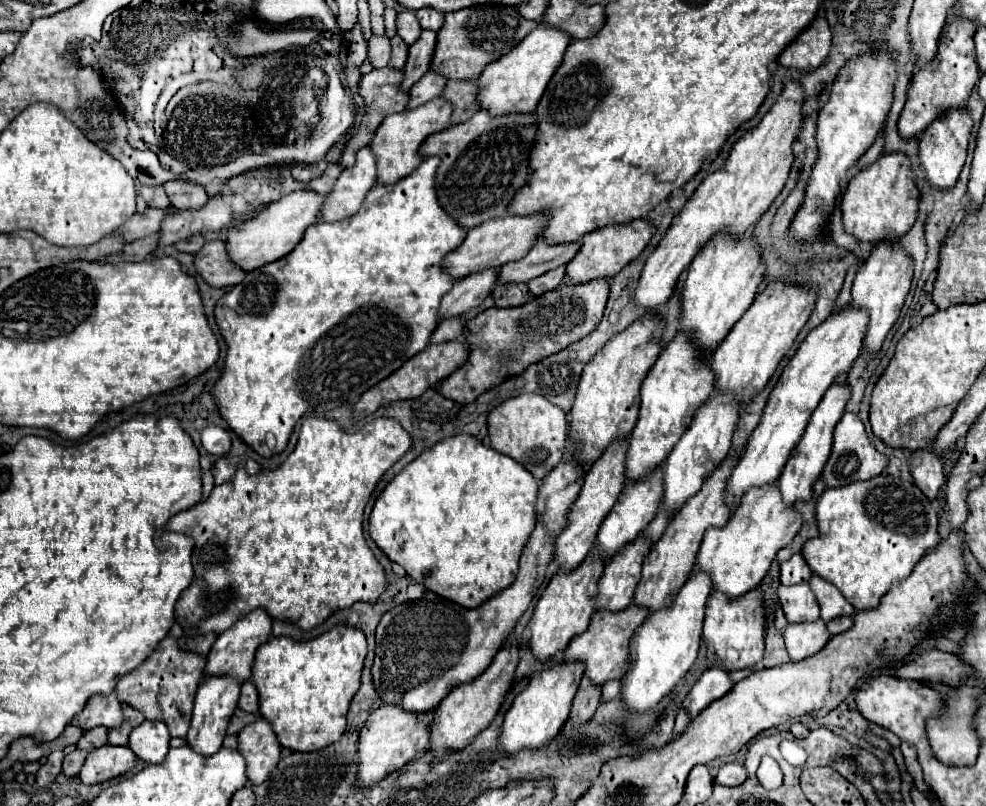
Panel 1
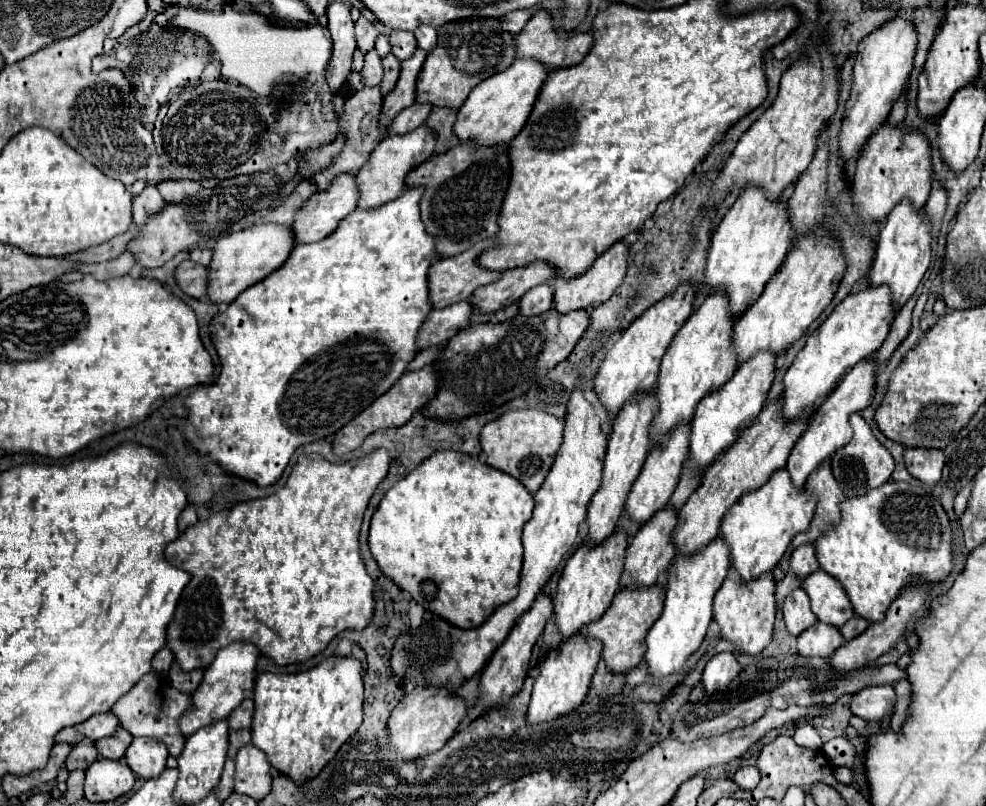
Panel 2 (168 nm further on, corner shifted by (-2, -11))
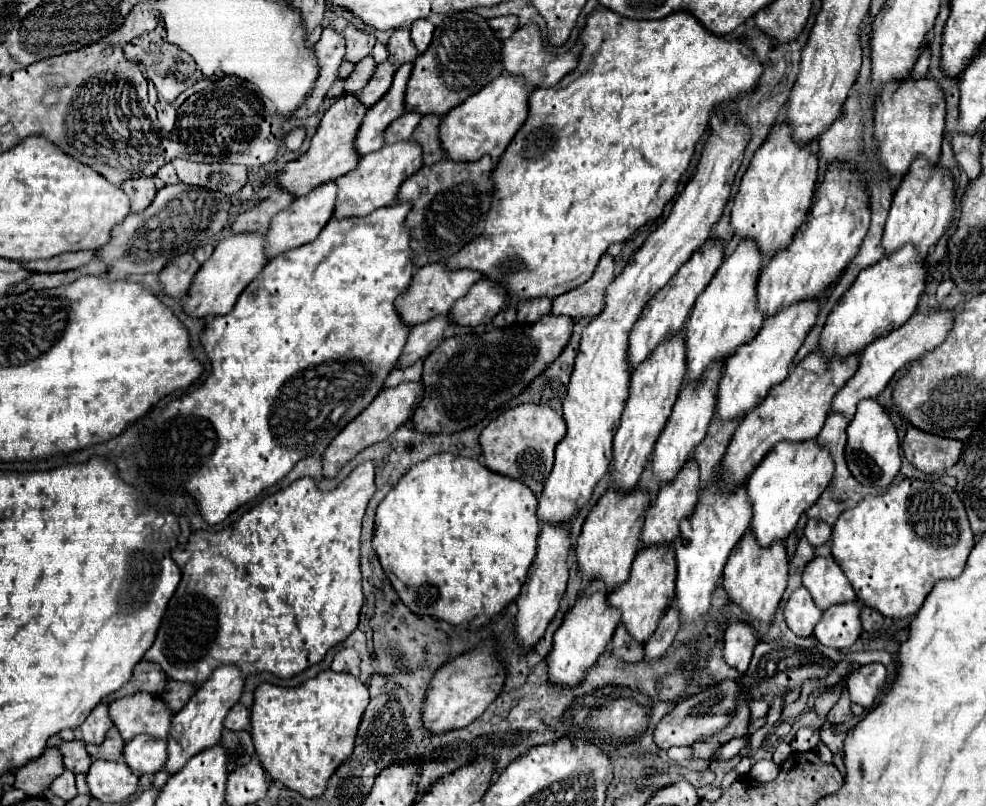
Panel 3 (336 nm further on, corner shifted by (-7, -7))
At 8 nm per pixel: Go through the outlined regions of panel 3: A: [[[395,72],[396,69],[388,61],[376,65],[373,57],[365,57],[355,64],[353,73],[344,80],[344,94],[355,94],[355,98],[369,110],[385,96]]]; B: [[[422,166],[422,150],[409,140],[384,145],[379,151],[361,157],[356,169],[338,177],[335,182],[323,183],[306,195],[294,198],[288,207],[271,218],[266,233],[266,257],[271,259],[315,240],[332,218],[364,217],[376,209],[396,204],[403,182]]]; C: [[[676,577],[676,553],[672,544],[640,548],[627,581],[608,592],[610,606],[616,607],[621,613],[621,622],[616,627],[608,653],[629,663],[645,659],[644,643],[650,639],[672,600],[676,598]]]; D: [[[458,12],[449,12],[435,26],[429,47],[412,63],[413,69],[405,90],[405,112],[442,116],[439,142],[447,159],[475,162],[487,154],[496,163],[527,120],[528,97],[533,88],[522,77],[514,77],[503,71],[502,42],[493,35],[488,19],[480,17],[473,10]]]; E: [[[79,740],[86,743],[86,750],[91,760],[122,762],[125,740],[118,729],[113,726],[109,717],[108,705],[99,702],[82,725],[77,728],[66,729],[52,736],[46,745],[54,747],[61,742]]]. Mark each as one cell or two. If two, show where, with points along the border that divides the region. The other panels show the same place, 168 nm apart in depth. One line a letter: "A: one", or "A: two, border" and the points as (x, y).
A: two, border (376, 65), (372, 70), (372, 75), (365, 84), (354, 93)
B: two, border (335, 182), (337, 190), (332, 217)
C: two, border (621, 621), (626, 631), (633, 638), (643, 643)
D: two, border (504, 72), (473, 94), (442, 116)
E: two, border (113, 726), (104, 735), (99, 744), (86, 744)

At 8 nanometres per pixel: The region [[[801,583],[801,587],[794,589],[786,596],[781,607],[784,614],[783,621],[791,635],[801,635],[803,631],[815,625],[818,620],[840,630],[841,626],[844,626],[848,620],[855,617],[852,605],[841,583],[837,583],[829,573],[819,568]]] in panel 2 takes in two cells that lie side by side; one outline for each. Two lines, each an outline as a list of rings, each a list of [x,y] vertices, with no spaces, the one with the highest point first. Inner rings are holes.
[[[819,568],[801,583],[802,589],[808,594],[812,612],[819,621],[840,630],[841,626],[855,617],[841,583],[837,583],[829,573]]]
[[[802,587],[794,589],[786,596],[783,603],[781,607],[784,614],[783,621],[791,635],[801,635],[803,631],[815,625],[819,620],[812,612],[808,594]]]

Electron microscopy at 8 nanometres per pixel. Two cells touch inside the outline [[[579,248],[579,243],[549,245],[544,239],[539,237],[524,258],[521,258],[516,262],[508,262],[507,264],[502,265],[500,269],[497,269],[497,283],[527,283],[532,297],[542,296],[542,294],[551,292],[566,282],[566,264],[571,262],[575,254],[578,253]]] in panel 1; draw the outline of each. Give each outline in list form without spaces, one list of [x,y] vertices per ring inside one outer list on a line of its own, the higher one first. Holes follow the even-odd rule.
[[[539,237],[524,258],[497,269],[497,283],[527,283],[550,270],[566,267],[579,248],[579,243],[549,245]]]
[[[560,266],[530,280],[530,282],[527,282],[527,286],[532,297],[538,297],[546,292],[555,290],[558,286],[563,285],[564,282],[566,282],[565,267]]]

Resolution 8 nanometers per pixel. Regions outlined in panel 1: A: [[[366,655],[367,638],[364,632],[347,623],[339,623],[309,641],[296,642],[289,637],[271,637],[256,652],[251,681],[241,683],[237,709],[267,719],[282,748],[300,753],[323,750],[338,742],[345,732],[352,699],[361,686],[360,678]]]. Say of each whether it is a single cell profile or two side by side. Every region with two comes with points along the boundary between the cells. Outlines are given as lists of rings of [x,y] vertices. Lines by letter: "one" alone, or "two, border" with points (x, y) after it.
A: two, border (251, 681), (258, 695), (259, 716)

